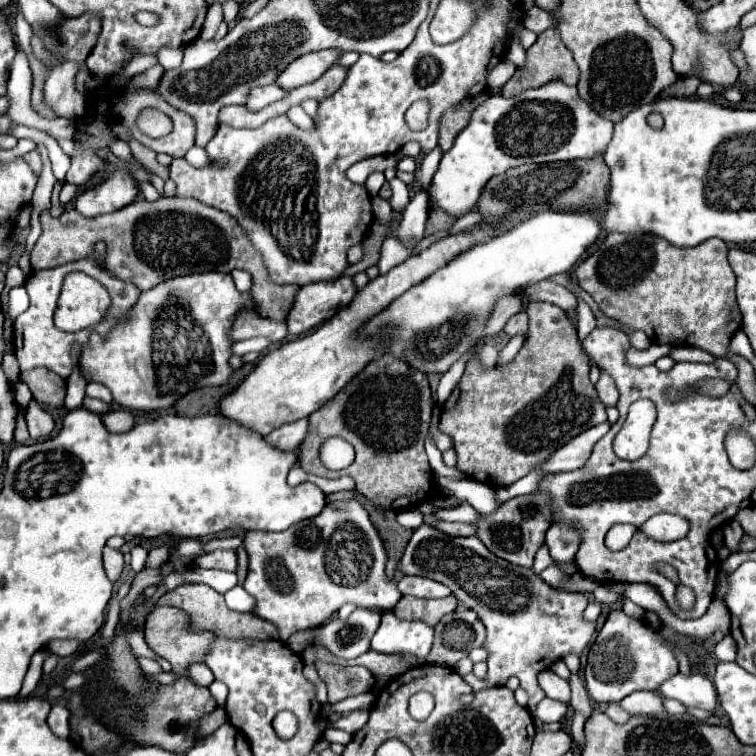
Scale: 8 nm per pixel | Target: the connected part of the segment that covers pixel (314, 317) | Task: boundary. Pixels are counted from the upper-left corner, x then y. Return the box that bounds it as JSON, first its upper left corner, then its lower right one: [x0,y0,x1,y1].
[288,276,356,334]

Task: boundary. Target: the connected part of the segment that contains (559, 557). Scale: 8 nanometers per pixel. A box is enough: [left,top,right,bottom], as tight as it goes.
[546,522,580,562]

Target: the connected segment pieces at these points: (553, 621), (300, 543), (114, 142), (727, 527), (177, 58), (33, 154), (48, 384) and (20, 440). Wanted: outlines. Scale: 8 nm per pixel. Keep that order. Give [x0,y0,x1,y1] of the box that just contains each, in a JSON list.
[[398,524,596,712],[244,498,402,642],[108,139,134,163],[724,520,744,550],[158,48,184,70],[23,150,43,176],[24,368,66,406],[14,412,30,444]]

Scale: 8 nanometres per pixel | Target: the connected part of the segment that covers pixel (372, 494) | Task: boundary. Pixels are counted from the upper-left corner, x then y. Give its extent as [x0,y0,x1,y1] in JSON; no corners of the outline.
[298,356,436,512]

